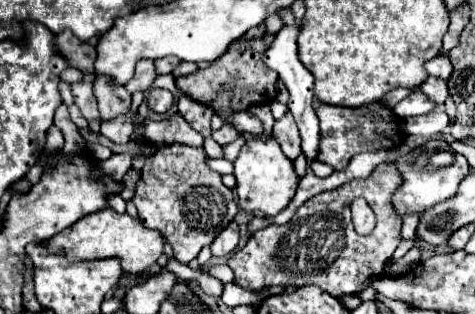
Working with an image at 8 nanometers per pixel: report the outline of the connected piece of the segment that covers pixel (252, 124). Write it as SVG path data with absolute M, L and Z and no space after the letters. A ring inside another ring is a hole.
M238 112L238 114L234 114L234 118L230 118L228 122L232 122L232 124L236 126L236 130L240 130L240 132L250 132L250 134L254 134L256 138L262 138L262 140L270 138L270 136L266 136L266 132L264 132L262 120L256 118L254 114L250 114L250 112Z

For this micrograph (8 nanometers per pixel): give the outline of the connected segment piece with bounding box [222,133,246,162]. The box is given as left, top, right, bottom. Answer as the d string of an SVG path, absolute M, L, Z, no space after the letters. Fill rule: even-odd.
M239 133L238 139L235 141L226 144L226 146L222 146L222 152L224 152L224 158L226 160L230 160L230 162L234 162L234 158L238 156L238 150L241 150L242 146L246 143L242 133Z

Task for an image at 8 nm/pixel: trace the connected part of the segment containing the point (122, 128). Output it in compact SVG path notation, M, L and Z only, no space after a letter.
M124 116L114 118L114 120L106 120L106 122L102 122L102 126L100 126L100 134L106 136L106 138L108 138L112 144L116 144L116 146L128 144L132 132L134 132L134 126L132 126L130 118L124 118Z

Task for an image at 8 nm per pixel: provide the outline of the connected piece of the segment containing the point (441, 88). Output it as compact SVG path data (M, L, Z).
M426 78L426 82L422 82L416 90L420 90L424 96L428 96L436 106L442 106L444 100L446 100L446 94L448 94L448 88L446 88L446 80L440 80L440 78Z

